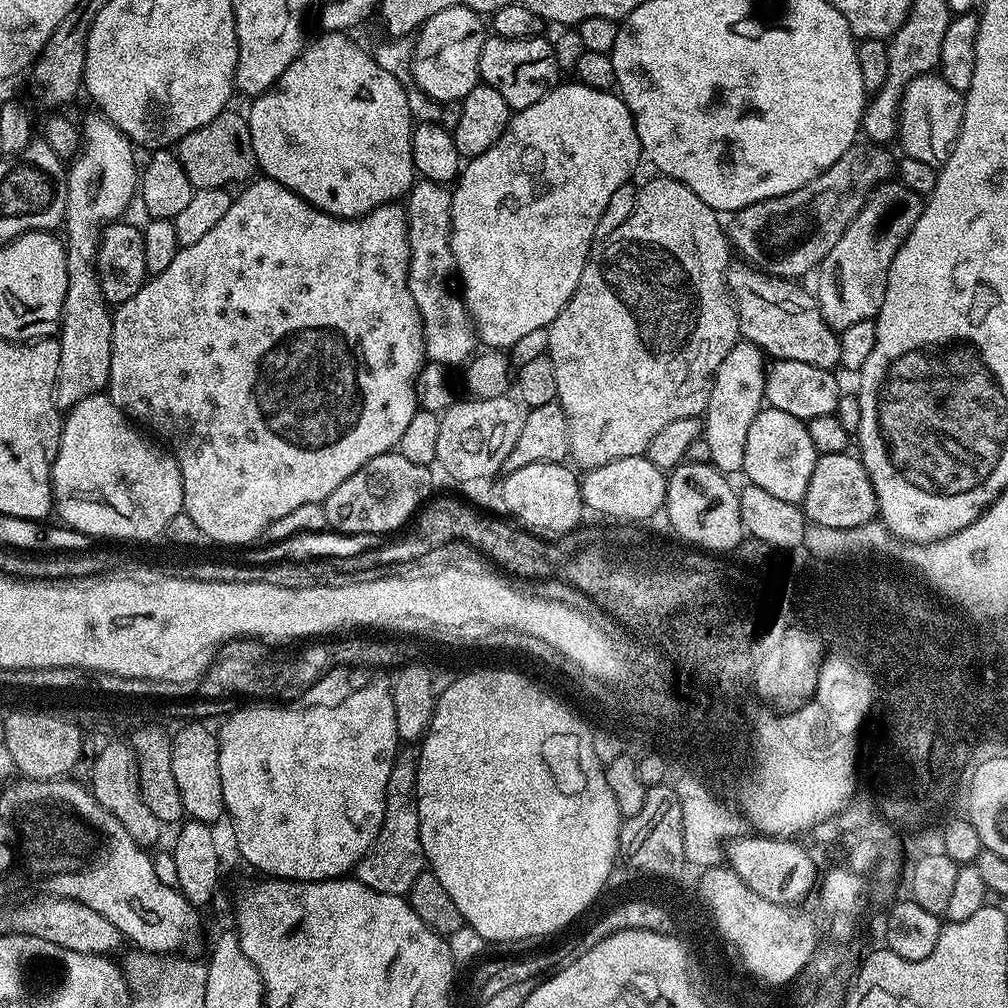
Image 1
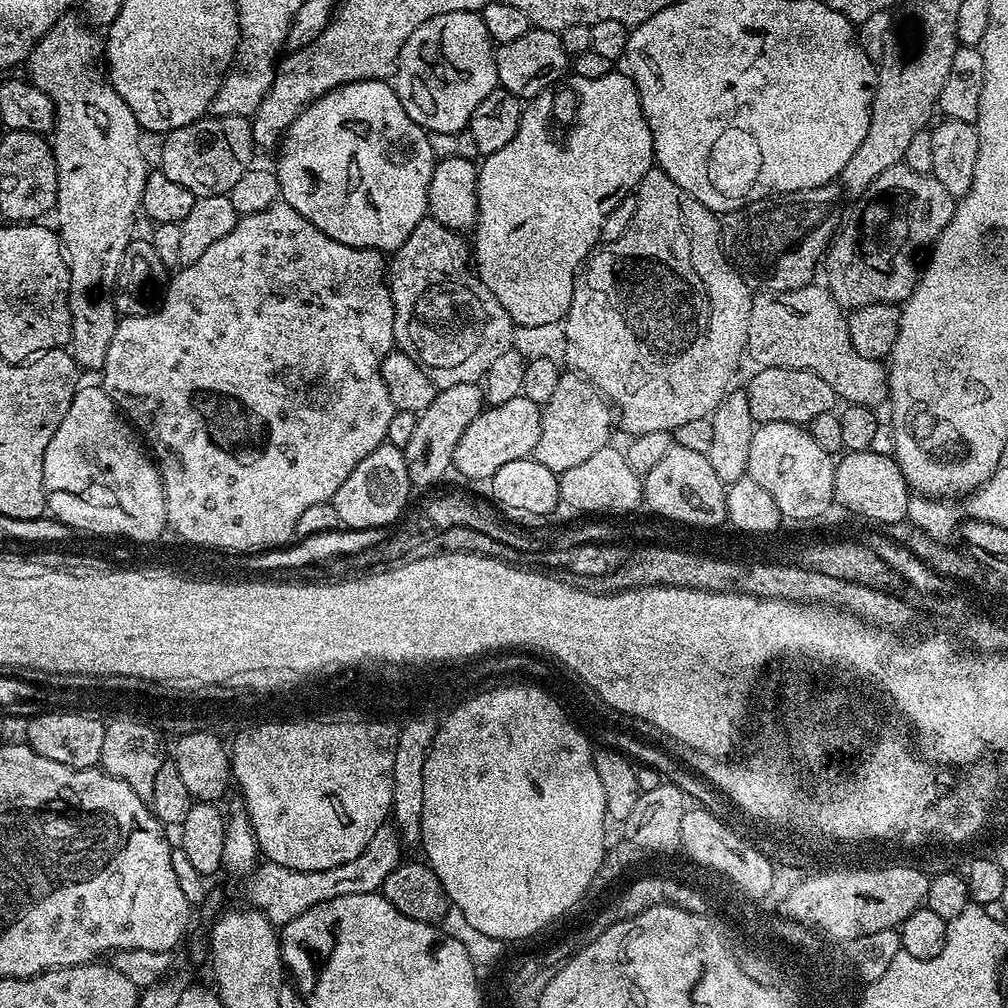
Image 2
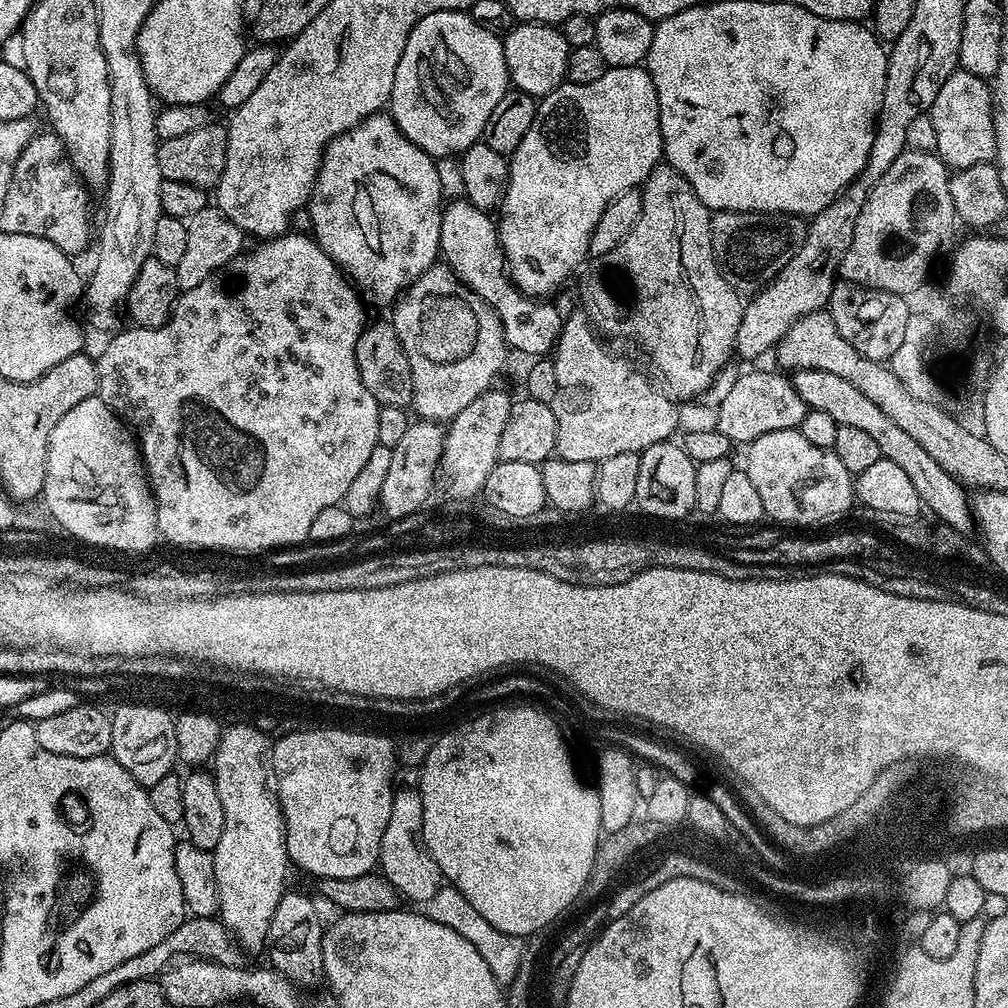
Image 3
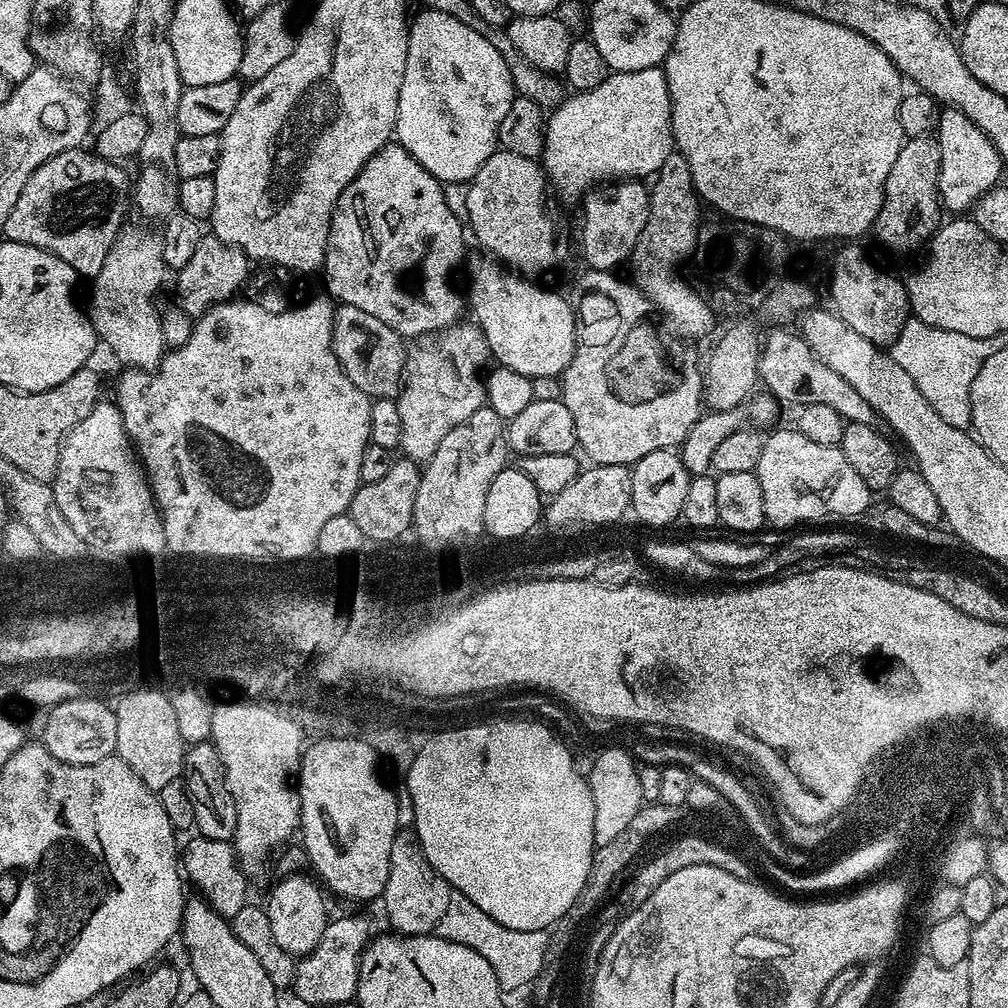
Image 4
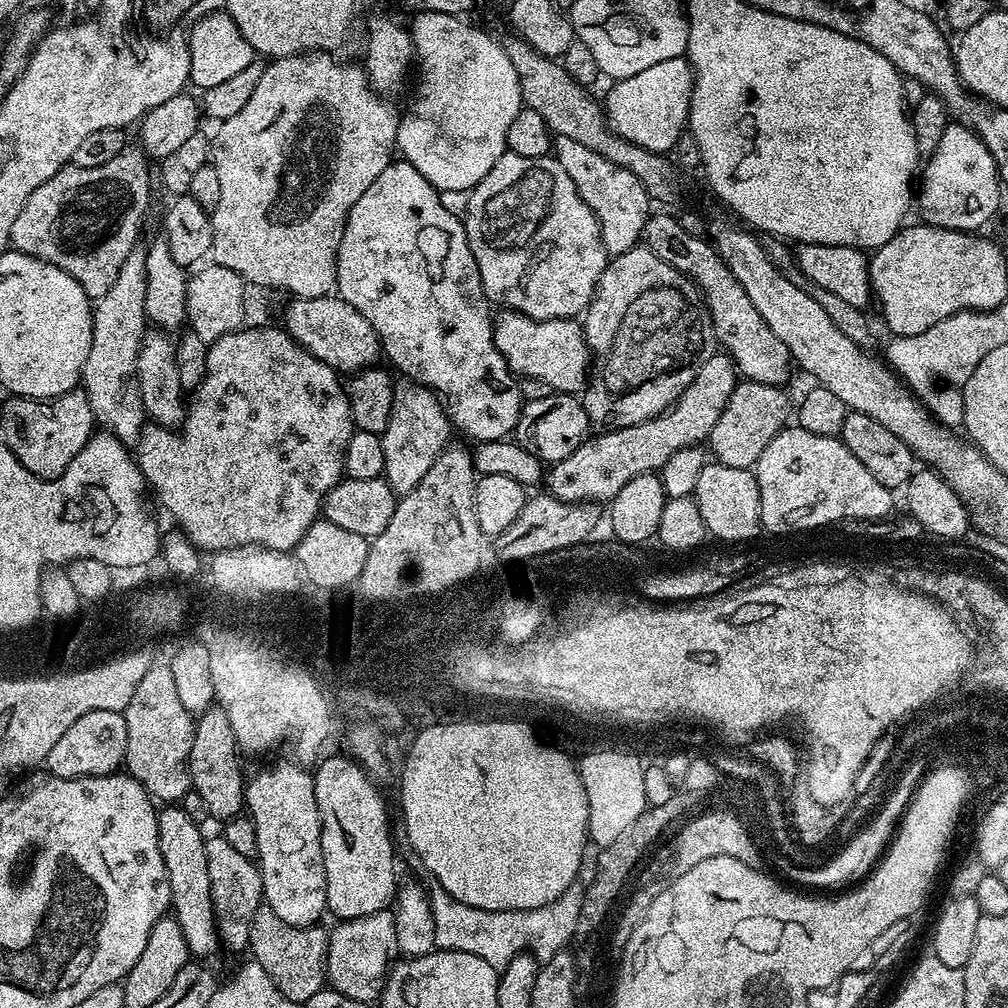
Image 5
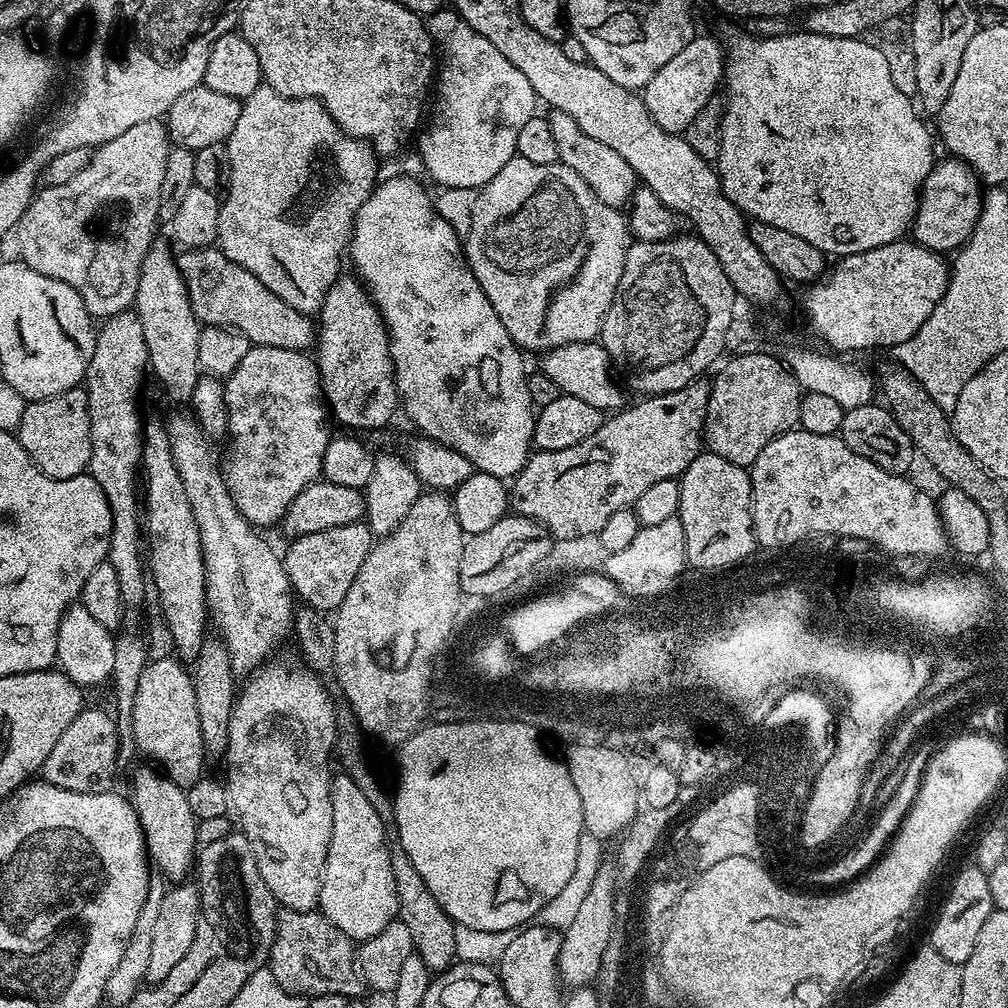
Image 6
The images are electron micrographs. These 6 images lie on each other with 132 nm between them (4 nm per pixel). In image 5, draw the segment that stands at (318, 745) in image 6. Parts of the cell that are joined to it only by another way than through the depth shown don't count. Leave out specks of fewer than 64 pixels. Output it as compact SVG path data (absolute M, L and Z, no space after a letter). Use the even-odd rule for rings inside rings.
M295 759L264 768L244 789L244 808L256 835L255 863L264 887L263 903L282 922L311 928L328 912L326 874L320 845L320 815L314 798L313 773Z

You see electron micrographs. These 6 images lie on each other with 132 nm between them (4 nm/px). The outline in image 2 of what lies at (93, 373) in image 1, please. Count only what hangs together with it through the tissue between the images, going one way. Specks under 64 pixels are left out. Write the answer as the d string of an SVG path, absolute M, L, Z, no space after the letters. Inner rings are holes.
M72 14L61 15L60 19L56 21L55 26L36 43L32 55L26 61L26 69L28 68L29 72L27 72L27 75L32 83L36 87L41 88L50 98L50 102L54 102L56 107L56 126L50 136L52 157L56 163L56 206L54 217L56 216L57 225L55 224L55 227L58 229L60 246L64 250L64 261L68 263L68 309L72 319L72 329L70 330L67 347L70 349L72 357L76 360L77 368L81 370L87 370L87 368L100 370L103 369L106 362L106 350L110 350L110 338L114 338L114 330L118 323L116 304L108 295L111 294L112 288L114 292L116 273L122 262L122 254L126 254L126 246L134 239L132 227L136 224L136 212L138 216L138 213L141 211L142 190L146 190L146 178L150 171L150 165L144 161L144 152L140 149L140 136L142 137L140 123L134 118L130 106L126 106L126 102L122 102L122 98L116 93L112 83L109 82L105 65L102 63L101 37L99 40L91 31L95 32L83 19L77 18L75 20Z

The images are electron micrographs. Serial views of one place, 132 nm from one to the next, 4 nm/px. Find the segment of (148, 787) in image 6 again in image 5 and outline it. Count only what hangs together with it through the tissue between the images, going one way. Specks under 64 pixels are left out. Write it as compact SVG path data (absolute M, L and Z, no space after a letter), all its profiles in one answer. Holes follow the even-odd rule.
M164 806L157 818L158 846L162 852L164 877L168 879L168 889L172 895L171 915L176 917L182 934L186 934L186 946L196 958L212 956L221 951L220 933L216 930L216 916L210 898L210 870L206 870L205 833L200 833L201 825L192 820L180 806Z

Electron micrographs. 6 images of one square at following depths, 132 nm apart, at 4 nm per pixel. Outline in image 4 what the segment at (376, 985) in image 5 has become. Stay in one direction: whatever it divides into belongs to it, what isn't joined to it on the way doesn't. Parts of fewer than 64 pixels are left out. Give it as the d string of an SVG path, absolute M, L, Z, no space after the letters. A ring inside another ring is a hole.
M340 916L329 919L326 930L307 956L296 962L294 989L304 1004L344 1004L356 995L360 981L360 955L373 939L372 924L364 916Z

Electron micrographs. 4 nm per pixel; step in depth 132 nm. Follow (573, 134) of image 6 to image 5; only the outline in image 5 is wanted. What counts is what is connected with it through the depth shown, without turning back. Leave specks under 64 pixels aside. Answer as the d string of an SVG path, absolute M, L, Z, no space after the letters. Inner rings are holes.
M555 137L554 159L560 163L562 170L566 170L566 174L570 174L570 182L574 182L582 202L586 202L586 206L590 206L590 210L600 227L604 249L608 252L609 257L629 252L631 248L637 247L641 243L644 227L650 215L650 209L648 209L648 206L650 207L650 199L643 188L642 182L628 169L616 166L609 159L602 158L601 154L596 154L594 150L582 146L580 142L576 142L573 138Z

